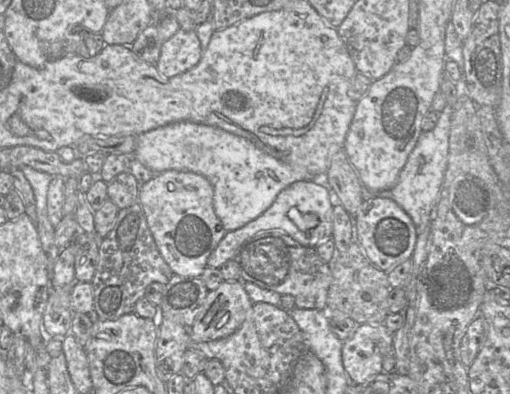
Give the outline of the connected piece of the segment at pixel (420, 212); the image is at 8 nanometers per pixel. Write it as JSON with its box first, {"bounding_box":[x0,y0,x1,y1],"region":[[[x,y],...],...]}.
{"bounding_box":[366,105,452,228],"region":[[[446,105],[439,113],[436,126],[420,134],[399,174],[397,183],[392,188],[379,192],[366,191],[367,197],[377,196],[394,200],[409,215],[417,228],[426,227],[431,223],[434,208],[438,203],[448,163],[452,113],[452,106]]]}

